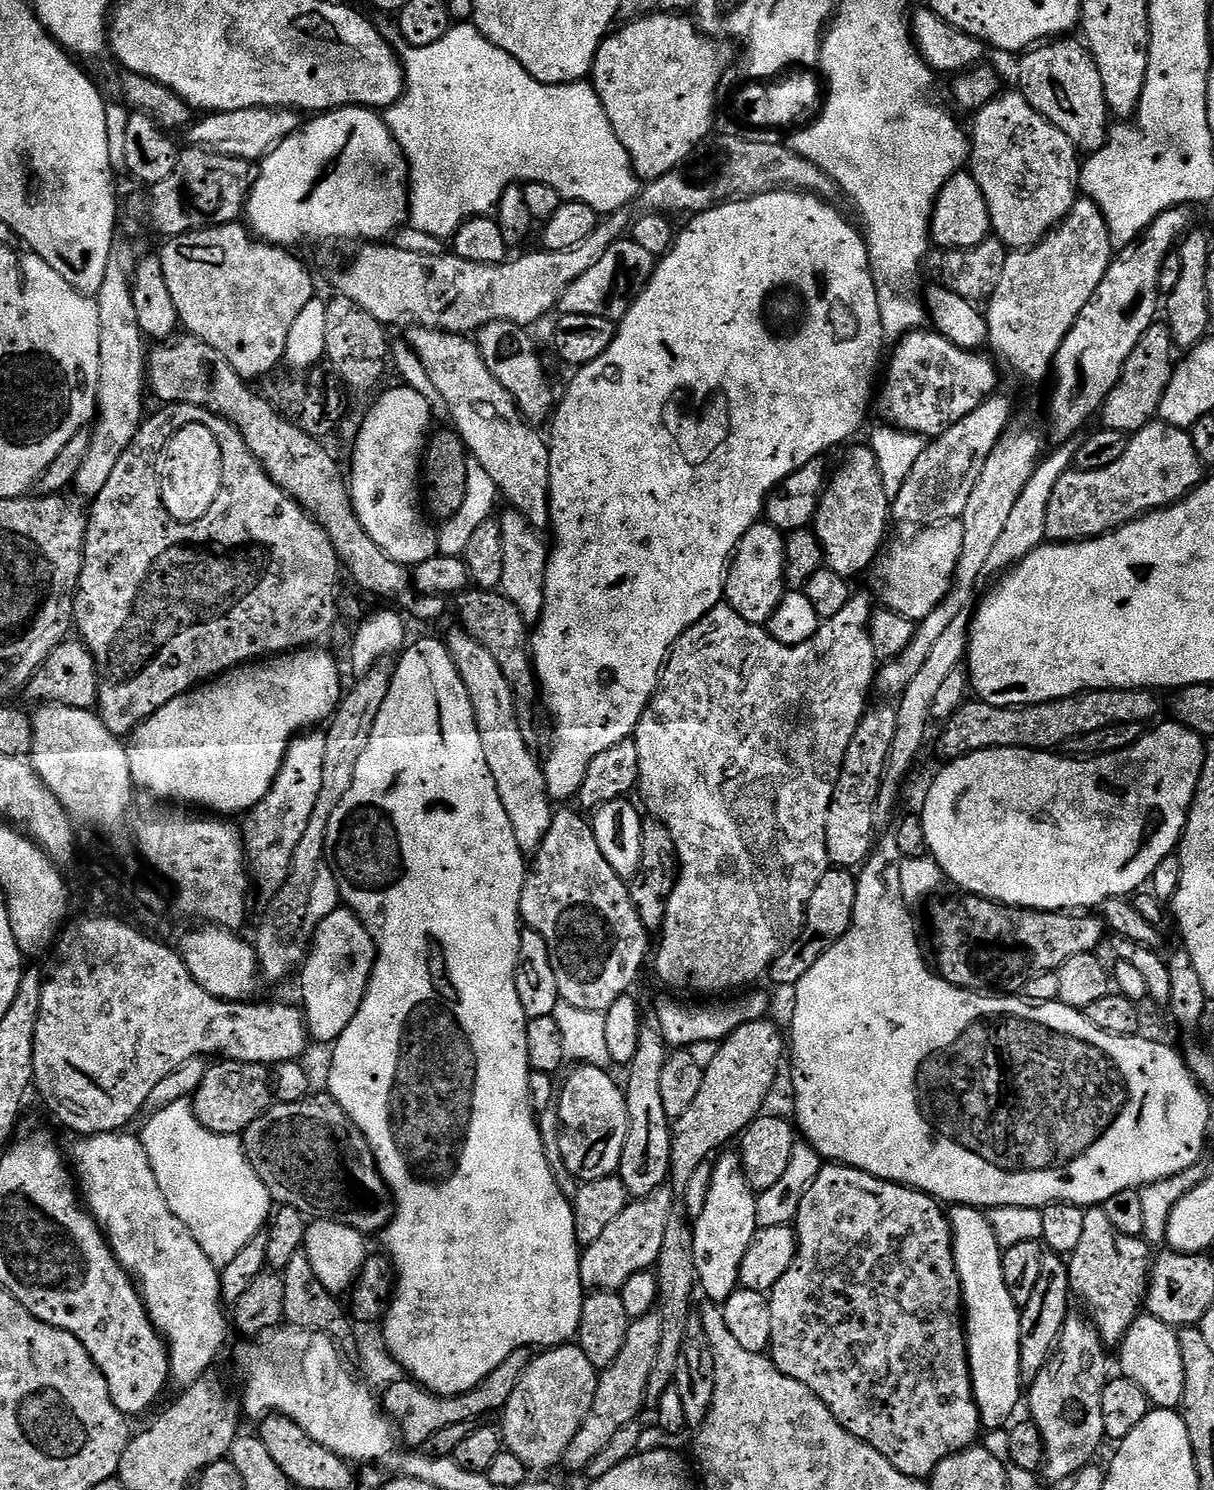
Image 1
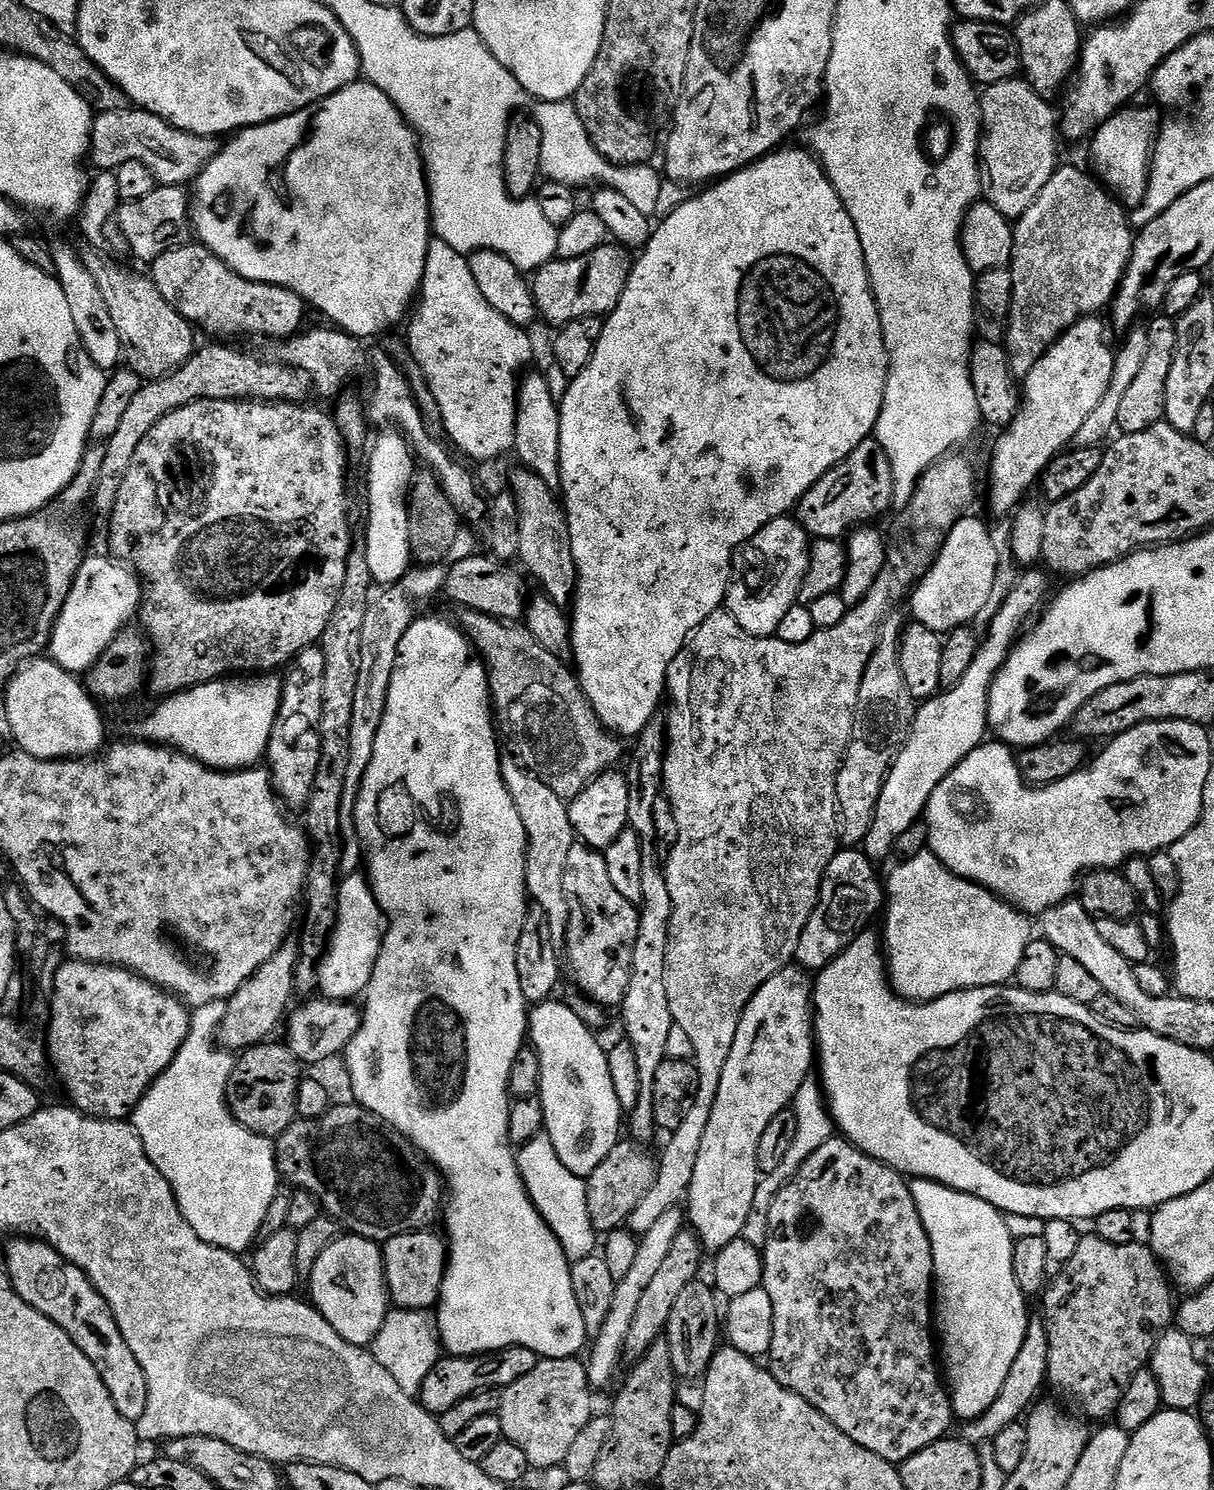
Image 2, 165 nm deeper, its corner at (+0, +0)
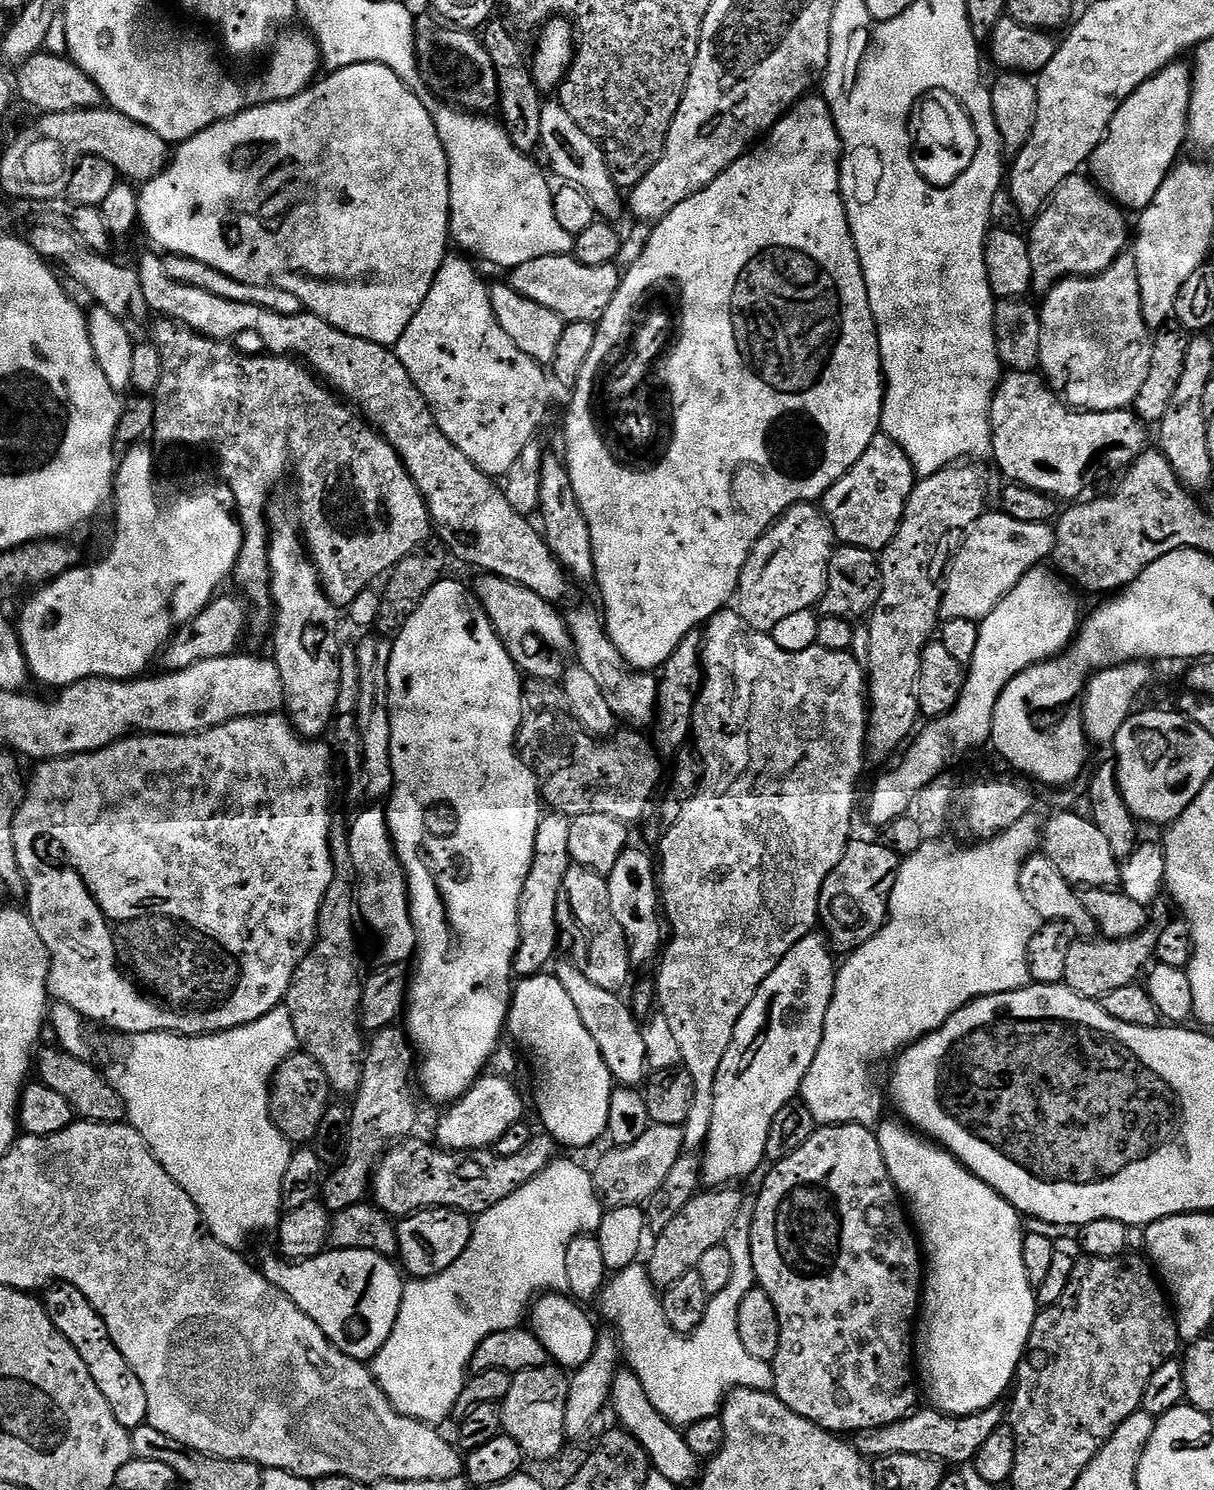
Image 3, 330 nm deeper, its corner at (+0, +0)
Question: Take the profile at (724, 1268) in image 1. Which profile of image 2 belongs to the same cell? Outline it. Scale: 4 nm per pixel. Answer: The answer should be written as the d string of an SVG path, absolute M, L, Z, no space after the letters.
M789 966L787 968L783 968L782 970L778 970L778 974L774 974L774 978L770 978L767 980L764 985L759 988L759 990L754 994L754 998L750 998L750 1002L746 1006L746 1010L742 1014L742 1018L738 1022L738 1034L734 1034L734 1046L730 1046L730 1058L726 1058L726 1066L722 1070L722 1082L718 1086L718 1094L714 1098L714 1110L710 1110L710 1122L706 1122L706 1134L702 1134L702 1146L698 1149L698 1163L694 1166L694 1178L690 1182L690 1190L688 1191L688 1195L686 1197L686 1216L690 1221L691 1231L696 1233L696 1237L700 1240L701 1244L704 1245L705 1249L709 1253L715 1254L720 1252L726 1246L730 1246L730 1242L734 1242L735 1240L741 1239L744 1234L744 1227L746 1226L746 1218L750 1218L750 1206L754 1206L754 1190L760 1184L760 1177L762 1175L760 1170L760 1164L756 1161L758 1158L758 1142L762 1142L762 1133L765 1132L766 1126L770 1126L771 1120L774 1118L774 1114L778 1114L779 1112L785 1111L791 1105L792 1099L794 1098L794 1094L798 1094L798 1086L802 1086L802 1082L806 1079L809 1079L810 1071L814 1068L814 980L811 975L805 969L799 966Z

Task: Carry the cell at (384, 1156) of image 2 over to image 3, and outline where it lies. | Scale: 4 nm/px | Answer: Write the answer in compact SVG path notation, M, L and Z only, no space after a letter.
M547 1134L533 1135L532 1140L518 1154L510 1157L502 1157L492 1150L481 1150L479 1152L450 1152L435 1143L427 1144L424 1140L417 1138L405 1138L392 1145L383 1156L376 1170L372 1174L372 1187L370 1189L371 1199L377 1208L393 1218L412 1216L416 1212L425 1212L427 1208L453 1208L459 1212L466 1212L475 1218L486 1210L498 1206L514 1190L522 1190L526 1182L530 1182L538 1174L542 1174L551 1166L552 1161L557 1159L558 1145L551 1136Z

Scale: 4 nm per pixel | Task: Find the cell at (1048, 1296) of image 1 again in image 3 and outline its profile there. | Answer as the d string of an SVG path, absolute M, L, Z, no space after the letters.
M1003 1403L992 1404L986 1410L975 1412L969 1416L949 1416L931 1406L921 1407L905 1419L890 1426L876 1428L874 1431L859 1433L854 1440L854 1446L860 1455L868 1460L877 1460L894 1453L929 1456L943 1462L945 1465L968 1464L976 1459L978 1450L1005 1423L1006 1408Z

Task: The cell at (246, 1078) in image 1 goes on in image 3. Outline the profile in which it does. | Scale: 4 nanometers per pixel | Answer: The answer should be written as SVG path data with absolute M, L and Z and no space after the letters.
M297 1050L288 1056L282 1066L276 1068L272 1076L272 1086L268 1098L272 1120L289 1144L308 1146L318 1134L318 1126L322 1126L322 1114L330 1107L330 1089L326 1074L322 1074L322 1066L314 1062L303 1050Z

